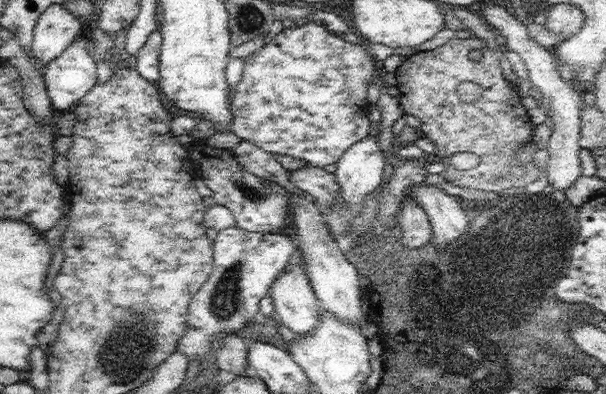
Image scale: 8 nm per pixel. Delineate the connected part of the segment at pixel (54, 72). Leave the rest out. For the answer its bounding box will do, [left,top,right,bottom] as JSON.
[43,34,97,110]

